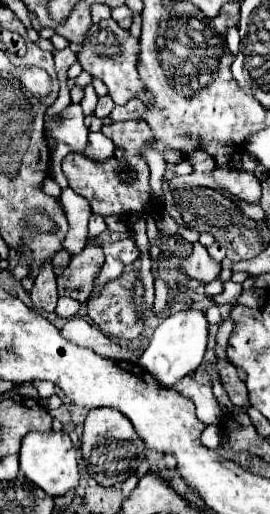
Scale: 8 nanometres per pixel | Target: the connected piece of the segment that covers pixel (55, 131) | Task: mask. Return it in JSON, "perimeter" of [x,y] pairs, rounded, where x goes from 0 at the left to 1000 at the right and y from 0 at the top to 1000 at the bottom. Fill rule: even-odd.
{"perimeter":[[[263,198],[241,214],[226,214],[211,226],[196,226],[196,237],[174,245],[174,253],[189,253],[189,265],[204,272],[256,280],[270,296],[315,292],[330,253],[307,241],[300,202]]]}

